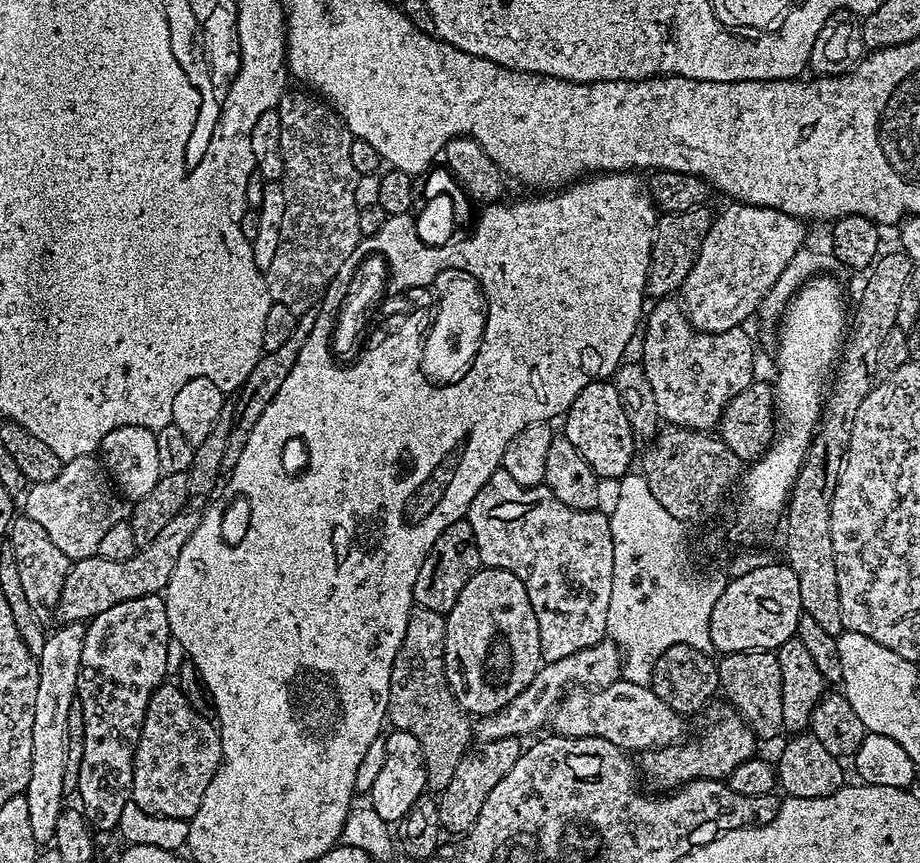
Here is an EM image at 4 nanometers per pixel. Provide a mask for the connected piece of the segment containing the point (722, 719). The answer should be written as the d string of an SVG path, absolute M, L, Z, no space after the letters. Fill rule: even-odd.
M727 702L718 704L707 709L708 721L700 732L700 741L697 744L685 743L683 746L653 748L643 753L642 780L649 789L675 790L681 784L689 784L691 780L727 781L734 766L742 766L742 762L757 755L758 738L745 724L740 713Z

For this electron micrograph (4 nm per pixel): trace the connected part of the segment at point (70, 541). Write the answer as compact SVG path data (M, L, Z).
M95 455L67 461L61 465L61 470L56 478L50 482L31 485L25 491L22 508L26 516L40 521L46 534L53 539L54 546L57 546L58 550L66 554L69 561L72 562L96 555L98 542L102 540L102 537L111 527L127 519L128 516L127 501L115 488L102 462Z

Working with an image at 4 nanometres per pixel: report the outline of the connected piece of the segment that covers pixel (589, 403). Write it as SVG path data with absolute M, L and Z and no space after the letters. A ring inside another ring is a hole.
M608 380L590 382L590 386L586 386L586 390L582 390L578 398L574 398L562 417L562 423L563 436L574 442L574 450L578 450L578 454L582 454L586 462L590 462L597 477L616 482L630 472L638 440L632 435L632 427L626 418L626 410L615 383Z

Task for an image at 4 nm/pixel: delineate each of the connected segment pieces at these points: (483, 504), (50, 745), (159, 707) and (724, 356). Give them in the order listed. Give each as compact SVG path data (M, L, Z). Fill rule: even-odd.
M502 470L490 474L486 486L474 494L467 514L468 525L474 530L481 565L485 568L510 570L526 586L534 618L538 618L540 654L544 664L570 658L580 650L600 643L607 637L606 618L614 573L614 543L610 520L603 511L583 512L558 502L549 488L522 486Z
M64 622L59 626L61 628L58 629L57 632L52 630L47 633L44 649L38 657L38 698L34 698L34 746L30 750L32 765L30 766L30 782L28 783L28 789L23 795L26 798L26 806L30 810L30 832L32 834L32 839L40 846L48 846L53 843L58 816L66 807L66 797L62 790L62 778L66 775L66 758L68 757L68 723L70 722L70 706L77 703L78 700L76 687L78 686L78 674L80 673L80 663L82 662L82 644L84 642L84 631L86 629L85 625L80 622Z
M165 682L152 691L142 722L140 741L136 747L136 761L132 767L131 803L146 810L146 814L191 821L192 816L198 814L202 798L223 761L224 751L217 725L209 717L198 714L194 706L190 706L180 687L175 683Z
M660 298L651 305L642 324L646 378L654 390L654 402L665 425L693 428L699 432L715 429L730 398L742 394L754 383L752 340L743 327L725 332L700 332L685 318L679 299Z

